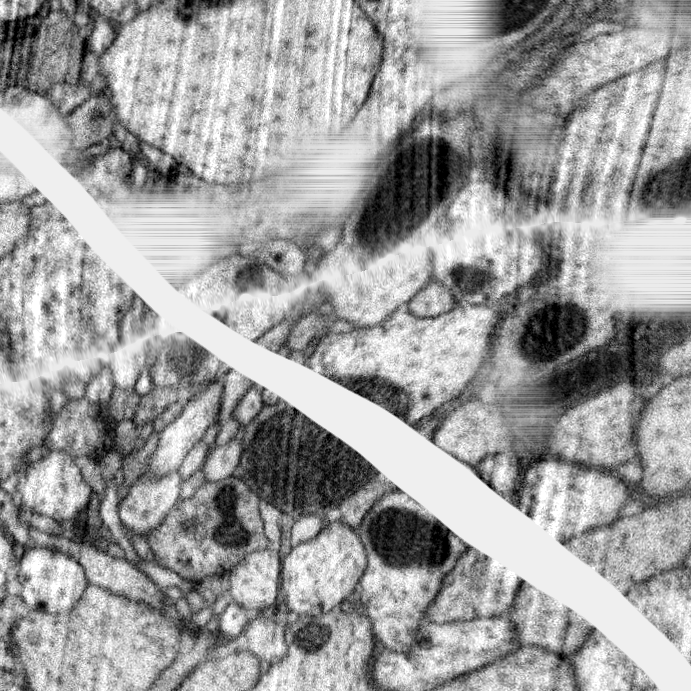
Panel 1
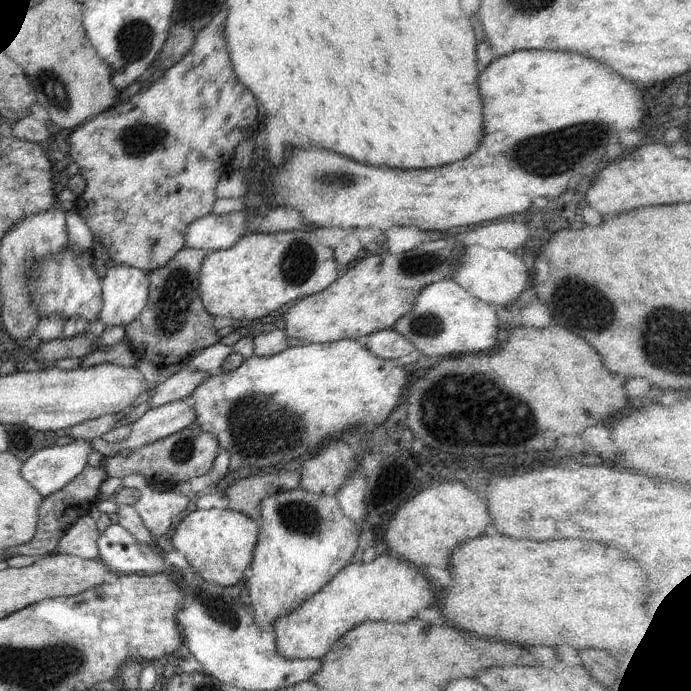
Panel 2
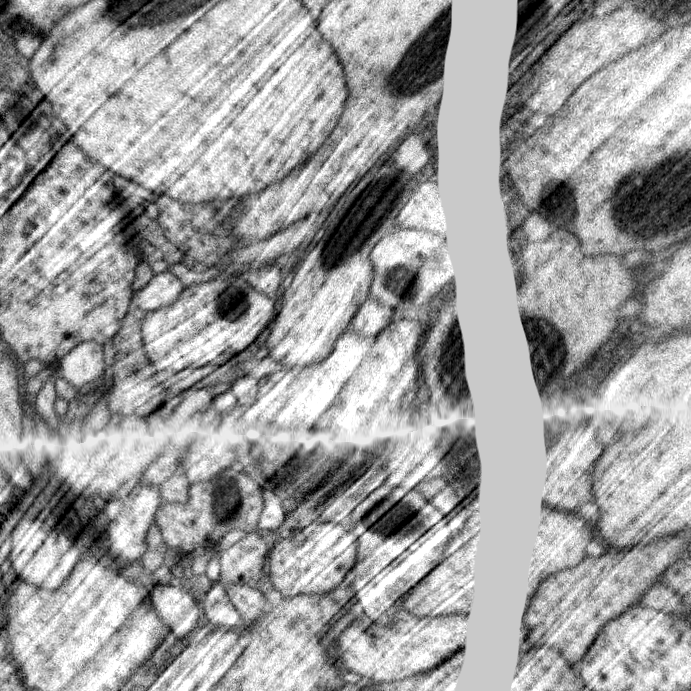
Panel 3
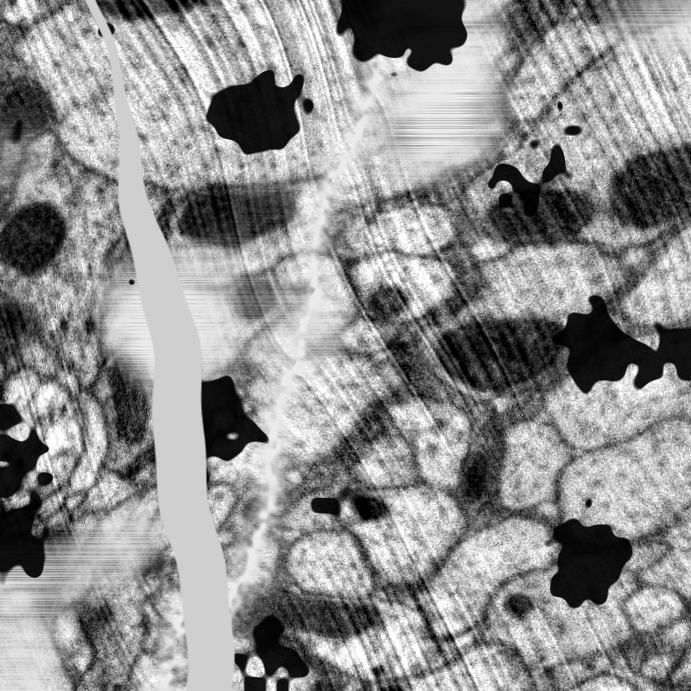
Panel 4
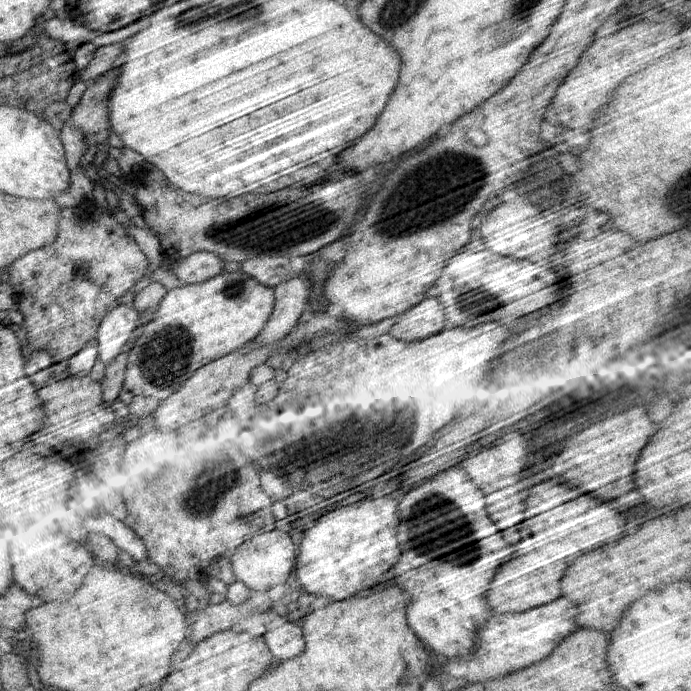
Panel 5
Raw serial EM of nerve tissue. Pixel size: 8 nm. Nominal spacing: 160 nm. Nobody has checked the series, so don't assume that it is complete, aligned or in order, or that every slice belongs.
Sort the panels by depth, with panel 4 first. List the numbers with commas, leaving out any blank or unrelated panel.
4, 2, 3, 1, 5

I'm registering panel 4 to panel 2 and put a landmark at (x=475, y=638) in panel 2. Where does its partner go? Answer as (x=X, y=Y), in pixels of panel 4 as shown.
(x=637, y=543)

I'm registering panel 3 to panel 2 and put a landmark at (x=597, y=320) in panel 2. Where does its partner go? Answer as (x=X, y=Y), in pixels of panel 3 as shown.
(x=561, y=213)

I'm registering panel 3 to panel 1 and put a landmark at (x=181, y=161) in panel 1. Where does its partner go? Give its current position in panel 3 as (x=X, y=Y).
(x=149, y=176)

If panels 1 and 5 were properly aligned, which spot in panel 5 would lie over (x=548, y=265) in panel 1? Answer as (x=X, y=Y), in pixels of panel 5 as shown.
(x=522, y=288)

